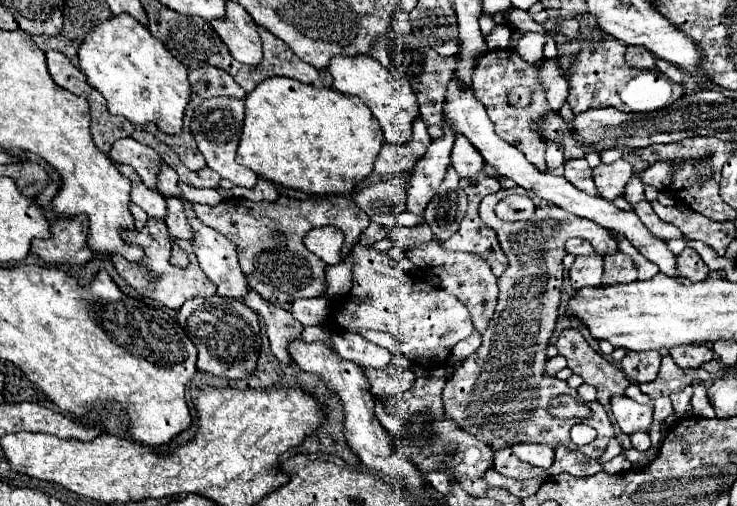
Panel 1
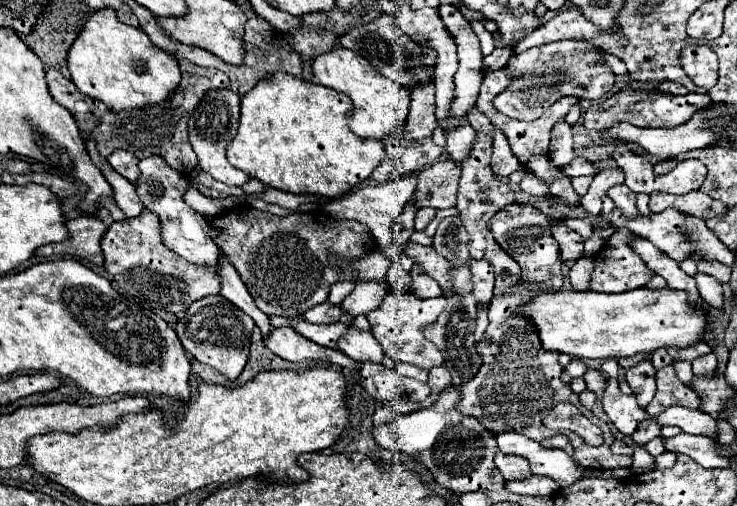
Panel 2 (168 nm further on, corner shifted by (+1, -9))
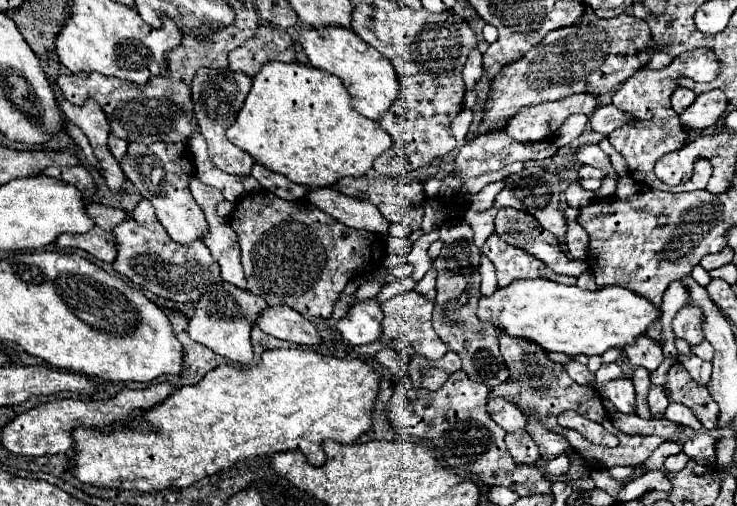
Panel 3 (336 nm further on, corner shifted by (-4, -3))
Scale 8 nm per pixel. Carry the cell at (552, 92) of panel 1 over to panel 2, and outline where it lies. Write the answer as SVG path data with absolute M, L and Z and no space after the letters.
M561 121L553 127L553 133L551 133L551 145L549 145L549 157L551 161L555 163L567 163L575 157L575 151L573 151L573 133L571 133L571 127Z

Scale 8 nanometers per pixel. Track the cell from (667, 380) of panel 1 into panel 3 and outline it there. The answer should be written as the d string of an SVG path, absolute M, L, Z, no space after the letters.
M674 363L670 371L666 373L666 383L664 383L664 393L672 403L682 403L686 405L706 429L716 427L716 417L718 417L718 405L714 399L708 395L706 387L694 383L688 375L688 371L682 367L682 363Z

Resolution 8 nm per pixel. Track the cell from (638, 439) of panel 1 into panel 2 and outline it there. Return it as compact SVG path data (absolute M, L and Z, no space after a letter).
M647 417L645 421L641 421L641 425L637 427L637 433L633 433L633 441L637 445L647 445L651 439L661 435L661 427L657 425L657 421L653 421L653 417Z

